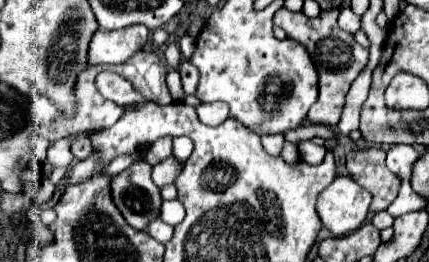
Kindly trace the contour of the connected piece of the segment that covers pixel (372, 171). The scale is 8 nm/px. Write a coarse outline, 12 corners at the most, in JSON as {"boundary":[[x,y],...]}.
{"boundary":[[382,148],[350,152],[348,172],[386,210],[400,180]]}

